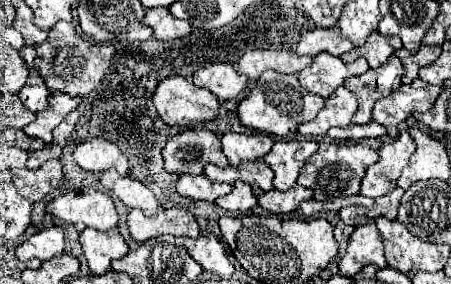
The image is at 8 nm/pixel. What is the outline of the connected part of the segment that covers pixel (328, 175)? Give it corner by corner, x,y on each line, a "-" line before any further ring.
320,143
320,149
306,161
296,183
314,191
316,201
336,199
340,195
356,195
360,193
360,181
364,177
366,167
378,161
378,153
360,143

